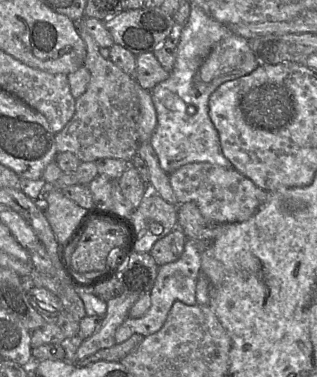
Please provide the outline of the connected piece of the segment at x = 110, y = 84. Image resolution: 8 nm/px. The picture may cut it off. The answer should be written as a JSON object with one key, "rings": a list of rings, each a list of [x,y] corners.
{"rings":[[[83,19],[77,21],[77,30],[86,45],[84,67],[90,72],[90,81],[84,94],[76,99],[75,114],[65,127],[55,135],[58,153],[71,152],[81,162],[95,162],[103,158],[116,158],[131,161],[138,149],[138,120],[140,103],[138,97],[138,83],[136,79],[123,72],[110,59],[104,59],[99,51],[100,46],[83,26]]]}

